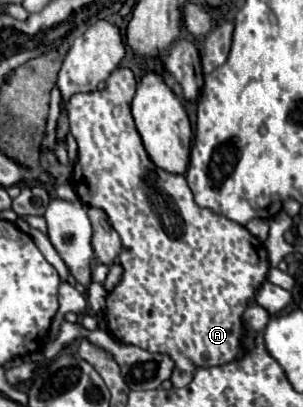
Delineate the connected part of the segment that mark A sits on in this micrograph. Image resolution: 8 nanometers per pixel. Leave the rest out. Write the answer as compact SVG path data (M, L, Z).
M119 67L115 69L109 79L107 79L107 85L105 89L97 89L97 91L89 91L89 93L75 93L69 101L67 101L67 117L69 117L69 131L71 135L75 137L77 141L77 161L75 161L75 167L73 167L73 177L71 177L71 185L73 189L77 191L79 199L89 205L89 207L99 207L105 211L109 223L113 225L113 229L119 233L121 237L121 255L119 255L119 261L123 265L123 277L121 277L121 283L109 291L107 295L107 315L105 315L105 321L107 321L107 327L111 331L113 337L117 337L119 341L123 343L131 343L131 345L137 345L137 347L143 347L147 351L153 351L153 353L165 353L169 357L173 357L175 361L175 371L173 371L173 377L171 377L171 383L173 387L185 387L191 383L191 377L195 373L197 367L217 367L217 365L225 365L225 363L231 363L237 355L243 353L243 323L241 323L241 315L243 311L247 309L247 305L253 301L255 297L255 291L259 289L259 285L265 281L267 277L267 271L269 271L269 263L267 263L267 251L265 251L265 245L253 237L243 225L239 223L231 223L227 217L223 215L215 215L213 211L207 211L207 209L201 209L197 207L197 203L193 201L193 195L191 195L191 189L187 187L187 181L183 175L173 175L173 173L167 173L163 171L161 167L157 167L151 157L147 155L145 147L143 147L143 141L141 141L141 135L135 127L135 121L133 121L133 115L131 115L131 101L133 101L133 95L137 91L137 79L133 75L131 69L127 67Z

